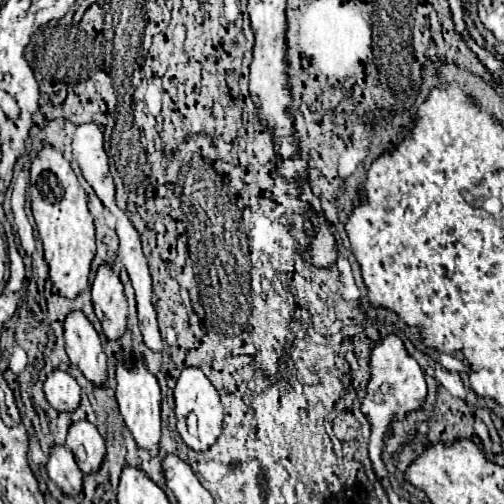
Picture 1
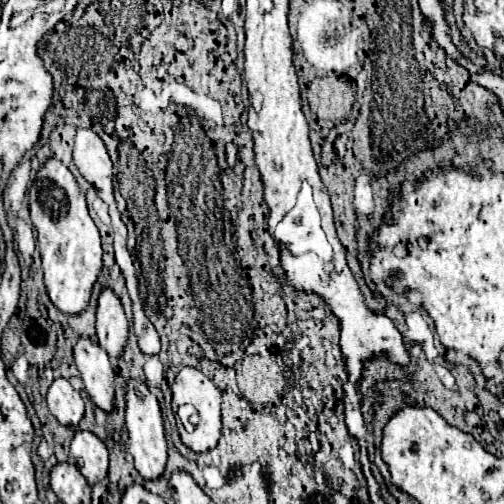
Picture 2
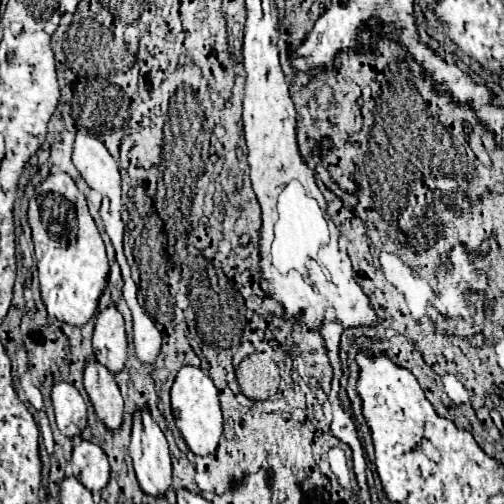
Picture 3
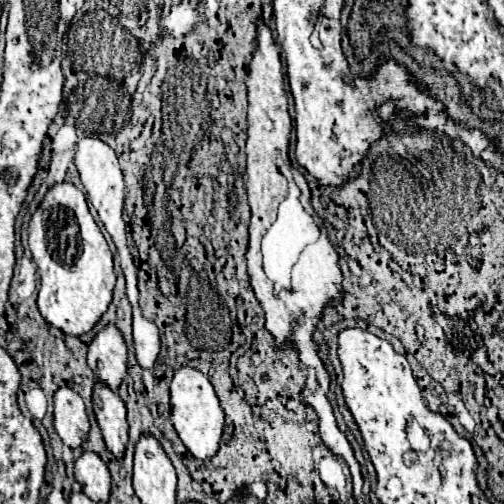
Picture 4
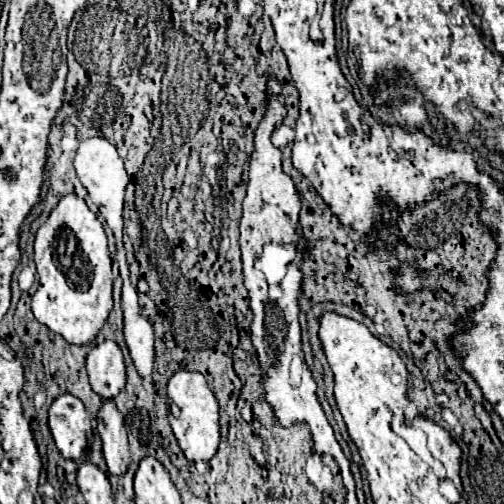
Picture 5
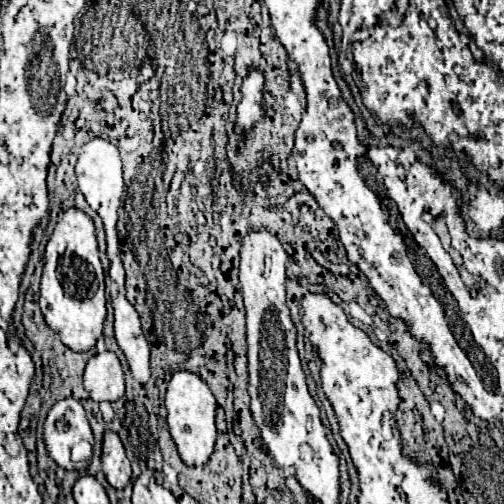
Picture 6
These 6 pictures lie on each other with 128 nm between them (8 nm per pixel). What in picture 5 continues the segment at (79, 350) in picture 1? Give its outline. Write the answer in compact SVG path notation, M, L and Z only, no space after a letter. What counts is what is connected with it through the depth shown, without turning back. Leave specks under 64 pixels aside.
M102 400L102 406L98 410L98 434L102 438L108 470L116 476L124 474L130 464L128 434L124 428L124 416L114 400Z

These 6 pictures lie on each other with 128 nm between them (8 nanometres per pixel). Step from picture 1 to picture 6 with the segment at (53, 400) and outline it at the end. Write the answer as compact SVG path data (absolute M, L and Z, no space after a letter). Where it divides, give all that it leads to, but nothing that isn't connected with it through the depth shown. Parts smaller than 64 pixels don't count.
M64 398L56 402L44 422L44 440L50 458L66 468L66 470L84 470L88 466L88 460L74 462L72 450L80 442L94 444L92 428L88 424L84 406L74 398Z

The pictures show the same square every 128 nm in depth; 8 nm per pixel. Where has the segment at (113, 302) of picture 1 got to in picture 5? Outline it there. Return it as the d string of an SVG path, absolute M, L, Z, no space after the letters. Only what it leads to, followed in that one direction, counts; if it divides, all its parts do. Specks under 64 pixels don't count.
M104 340L88 352L86 370L92 390L102 398L114 398L126 384L124 356L114 340Z

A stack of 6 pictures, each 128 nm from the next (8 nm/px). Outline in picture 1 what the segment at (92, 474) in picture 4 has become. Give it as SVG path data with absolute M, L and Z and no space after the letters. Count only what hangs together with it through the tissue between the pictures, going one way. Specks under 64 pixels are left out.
M78 420L68 430L66 446L72 450L80 470L84 474L96 472L100 468L104 454L106 454L106 442L98 428L88 420Z

